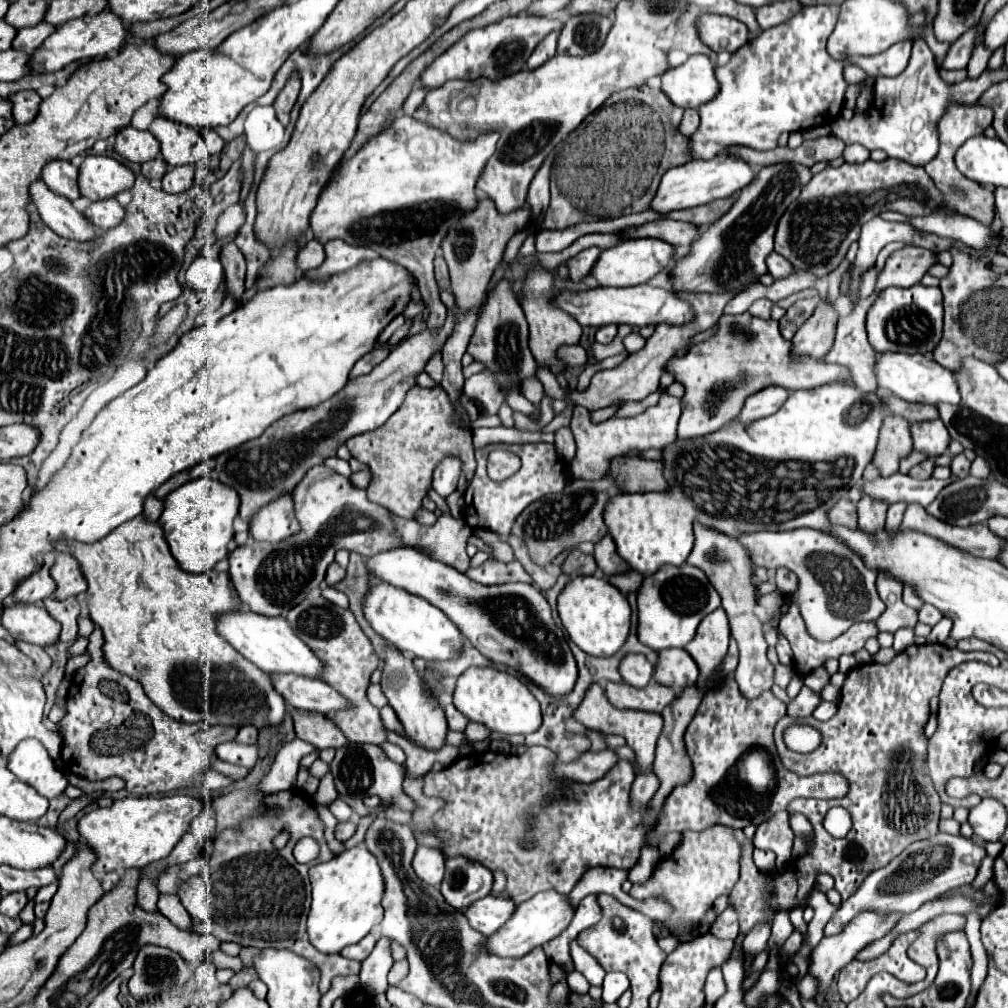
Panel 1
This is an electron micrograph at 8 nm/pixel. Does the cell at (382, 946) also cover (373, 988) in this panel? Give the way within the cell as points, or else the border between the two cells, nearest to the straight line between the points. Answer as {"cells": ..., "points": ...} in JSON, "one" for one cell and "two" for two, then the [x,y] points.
{"cells":"one","points":[[381,967]]}

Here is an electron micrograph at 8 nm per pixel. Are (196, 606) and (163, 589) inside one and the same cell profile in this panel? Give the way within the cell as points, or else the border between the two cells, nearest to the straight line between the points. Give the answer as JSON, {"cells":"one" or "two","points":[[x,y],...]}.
{"cells":"one","points":[[180,603]]}

